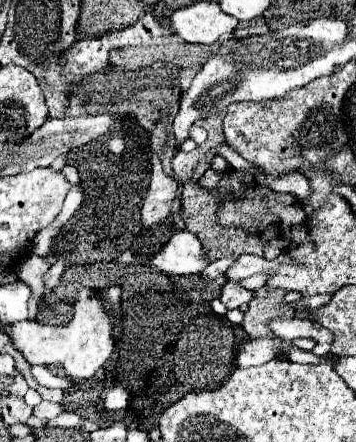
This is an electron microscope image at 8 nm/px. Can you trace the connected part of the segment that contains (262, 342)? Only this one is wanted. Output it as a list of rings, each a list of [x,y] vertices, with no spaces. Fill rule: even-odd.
[[[257,339],[257,341],[247,341],[239,355],[237,355],[237,365],[239,367],[249,367],[249,365],[263,365],[269,359],[281,355],[277,347],[271,345],[271,339]]]

